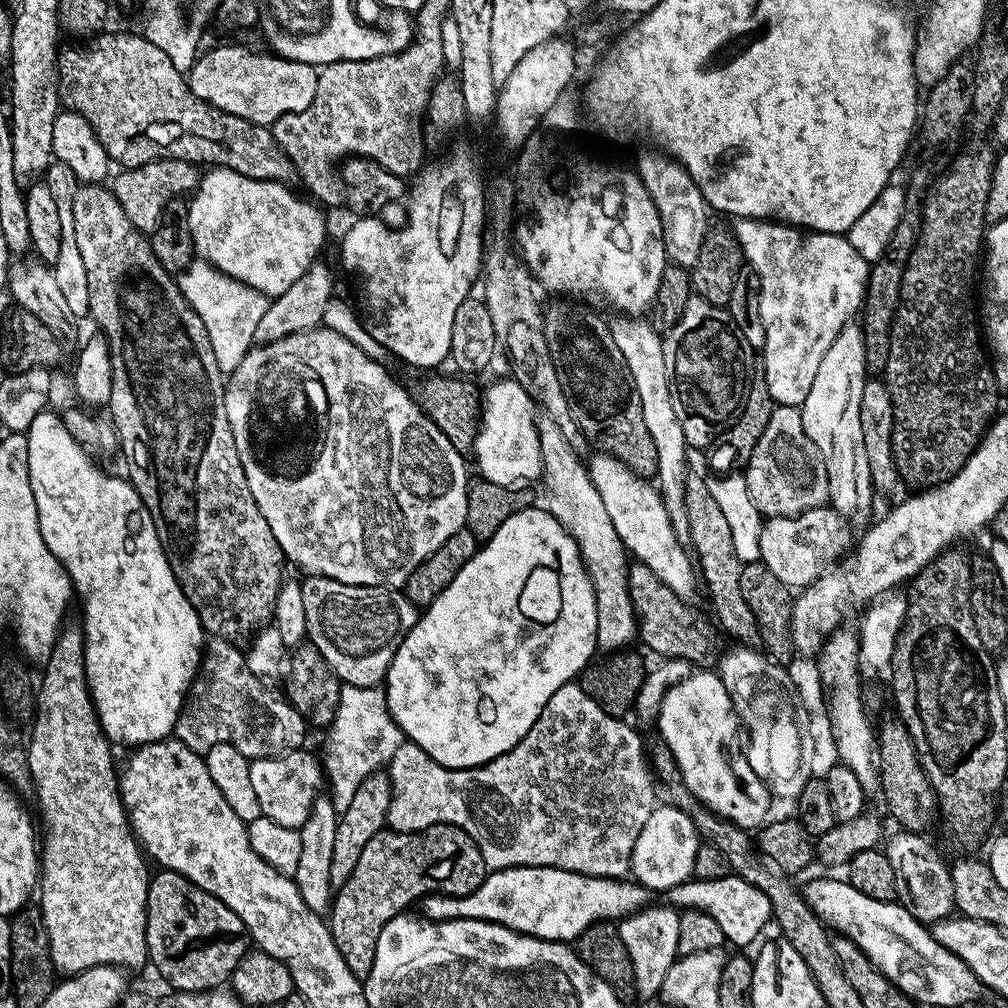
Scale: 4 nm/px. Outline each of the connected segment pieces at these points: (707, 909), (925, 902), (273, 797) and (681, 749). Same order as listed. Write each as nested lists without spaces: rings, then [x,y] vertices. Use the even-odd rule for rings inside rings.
[[[735,874],[718,879],[690,878],[668,890],[666,900],[671,907],[678,910],[700,911],[710,915],[722,927],[725,941],[738,945],[738,948],[746,948],[742,946],[752,943],[772,920],[772,907],[766,894]]]
[[[903,830],[897,833],[897,836],[886,845],[886,851],[890,858],[890,866],[894,866],[899,903],[908,908],[912,917],[925,926],[949,919],[950,912],[944,907],[952,910],[956,906],[951,867],[947,863],[944,865],[939,850],[927,840],[929,838],[927,835]]]
[[[305,750],[288,752],[284,756],[271,756],[265,760],[253,760],[249,766],[250,782],[258,797],[261,816],[278,822],[278,826],[290,826],[299,830],[311,812],[312,804],[321,795],[322,764]]]
[[[693,671],[690,678],[672,687],[658,709],[659,724],[659,739],[670,748],[687,789],[696,799],[722,819],[747,830],[759,829],[769,819],[768,807],[774,803],[773,797],[754,770],[741,759],[740,717],[715,671]]]

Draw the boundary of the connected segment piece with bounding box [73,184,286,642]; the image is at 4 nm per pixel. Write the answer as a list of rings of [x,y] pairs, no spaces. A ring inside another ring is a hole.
[[[86,184],[76,189],[76,197],[73,204],[74,214],[74,237],[78,244],[79,253],[82,254],[83,265],[86,266],[87,285],[89,287],[89,313],[91,318],[96,319],[96,324],[101,333],[107,337],[108,349],[110,350],[110,358],[112,359],[112,389],[110,390],[110,398],[108,399],[106,408],[110,413],[110,420],[115,425],[116,432],[119,436],[119,447],[124,452],[124,456],[128,459],[128,472],[126,471],[127,479],[134,486],[134,490],[142,498],[142,502],[146,506],[146,510],[150,510],[150,518],[154,518],[154,530],[158,530],[158,538],[162,542],[162,550],[166,554],[166,558],[170,560],[170,570],[174,570],[174,578],[178,582],[178,586],[182,586],[182,594],[186,594],[186,598],[190,602],[190,606],[194,606],[194,610],[198,614],[201,626],[204,627],[205,633],[212,638],[224,637],[233,642],[239,641],[239,636],[245,638],[251,637],[253,634],[260,631],[273,619],[273,608],[276,602],[276,596],[279,594],[281,586],[282,574],[280,574],[280,567],[286,564],[286,557],[284,551],[278,546],[278,542],[274,538],[274,534],[270,530],[270,526],[266,522],[266,518],[262,518],[262,510],[258,510],[258,502],[254,502],[254,494],[250,494],[250,486],[246,482],[246,474],[242,470],[242,462],[238,458],[238,446],[234,446],[234,434],[230,430],[230,422],[226,418],[226,406],[224,405],[224,389],[226,387],[225,373],[220,373],[220,364],[216,361],[216,352],[218,356],[218,348],[211,340],[210,330],[202,322],[202,318],[198,318],[198,314],[188,302],[187,295],[180,291],[180,285],[174,279],[173,273],[167,272],[162,266],[162,262],[158,262],[158,258],[154,258],[154,250],[152,249],[152,241],[145,233],[140,232],[135,226],[134,222],[130,222],[130,218],[126,218],[126,210],[122,210],[122,206],[118,206],[118,198],[114,198],[111,187],[104,184]]]

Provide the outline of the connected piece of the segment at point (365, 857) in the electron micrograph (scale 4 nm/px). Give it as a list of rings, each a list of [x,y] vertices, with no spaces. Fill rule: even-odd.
[[[435,824],[420,832],[385,830],[374,834],[330,905],[334,946],[338,946],[338,954],[350,966],[350,974],[362,982],[367,980],[374,966],[378,934],[382,934],[382,926],[388,920],[411,909],[408,907],[412,903],[415,905],[429,894],[469,895],[482,886],[489,872],[474,838],[453,824]]]

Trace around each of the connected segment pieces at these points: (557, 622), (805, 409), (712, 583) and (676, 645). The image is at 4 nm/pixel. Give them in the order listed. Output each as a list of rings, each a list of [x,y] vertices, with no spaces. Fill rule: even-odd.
[[[543,507],[522,509],[506,518],[497,532],[483,541],[474,558],[470,558],[470,562],[466,562],[466,566],[458,570],[454,582],[450,582],[450,586],[446,586],[446,590],[442,590],[442,594],[438,594],[438,598],[434,598],[434,602],[419,613],[416,625],[408,631],[388,667],[386,683],[383,685],[388,712],[396,725],[403,730],[405,737],[423,752],[430,754],[434,762],[447,768],[477,768],[480,764],[489,764],[494,758],[509,752],[532,729],[552,695],[563,684],[573,683],[597,655],[597,630],[598,606],[594,586],[592,579],[588,577],[588,569],[584,567],[584,558],[580,555],[576,539],[558,522],[558,518],[554,518]]]
[[[850,322],[834,338],[822,362],[818,362],[818,374],[810,382],[810,394],[806,394],[799,407],[802,426],[824,459],[831,507],[849,522],[862,519],[871,510],[874,495],[870,462],[866,462],[866,446],[862,446],[862,418],[858,418],[862,386],[868,375],[863,327]]]
[[[689,471],[685,478],[685,508],[689,516],[689,532],[687,539],[690,548],[698,557],[698,568],[702,580],[708,586],[708,596],[712,599],[712,608],[716,611],[715,619],[732,636],[737,636],[739,643],[744,646],[759,645],[762,630],[756,625],[750,606],[746,606],[746,598],[742,598],[740,575],[744,564],[734,552],[734,541],[730,534],[730,523],[726,522],[717,499],[710,492],[706,476],[700,472]],[[692,542],[692,544],[691,544]],[[700,555],[700,560],[699,556]]]
[[[639,562],[629,563],[628,566],[628,593],[630,602],[636,611],[636,627],[638,629],[639,643],[644,643],[652,652],[657,652],[657,657],[671,658],[677,656],[683,660],[689,660],[694,666],[712,666],[717,663],[718,651],[716,652],[716,636],[712,633],[713,621],[707,620],[704,616],[699,616],[691,607],[687,600],[680,600],[678,594],[670,590],[661,582],[650,570],[650,566]]]

